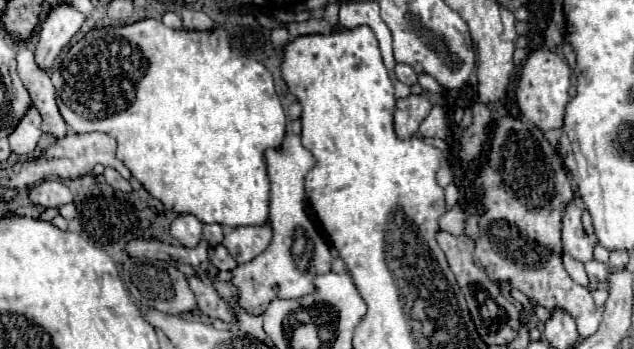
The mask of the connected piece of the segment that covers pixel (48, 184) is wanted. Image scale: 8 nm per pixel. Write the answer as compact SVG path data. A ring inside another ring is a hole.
M45 179L41 183L37 183L31 193L29 193L31 201L35 205L41 205L41 207L61 207L65 203L71 203L73 201L73 195L69 191L69 187L57 179Z

